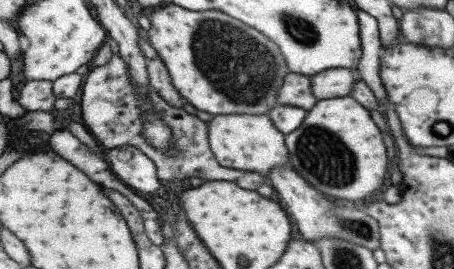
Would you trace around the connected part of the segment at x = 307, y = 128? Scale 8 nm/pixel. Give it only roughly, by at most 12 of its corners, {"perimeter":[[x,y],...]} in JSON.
{"perimeter":[[320,100],[288,135],[322,194],[363,199],[389,173],[369,108]]}

